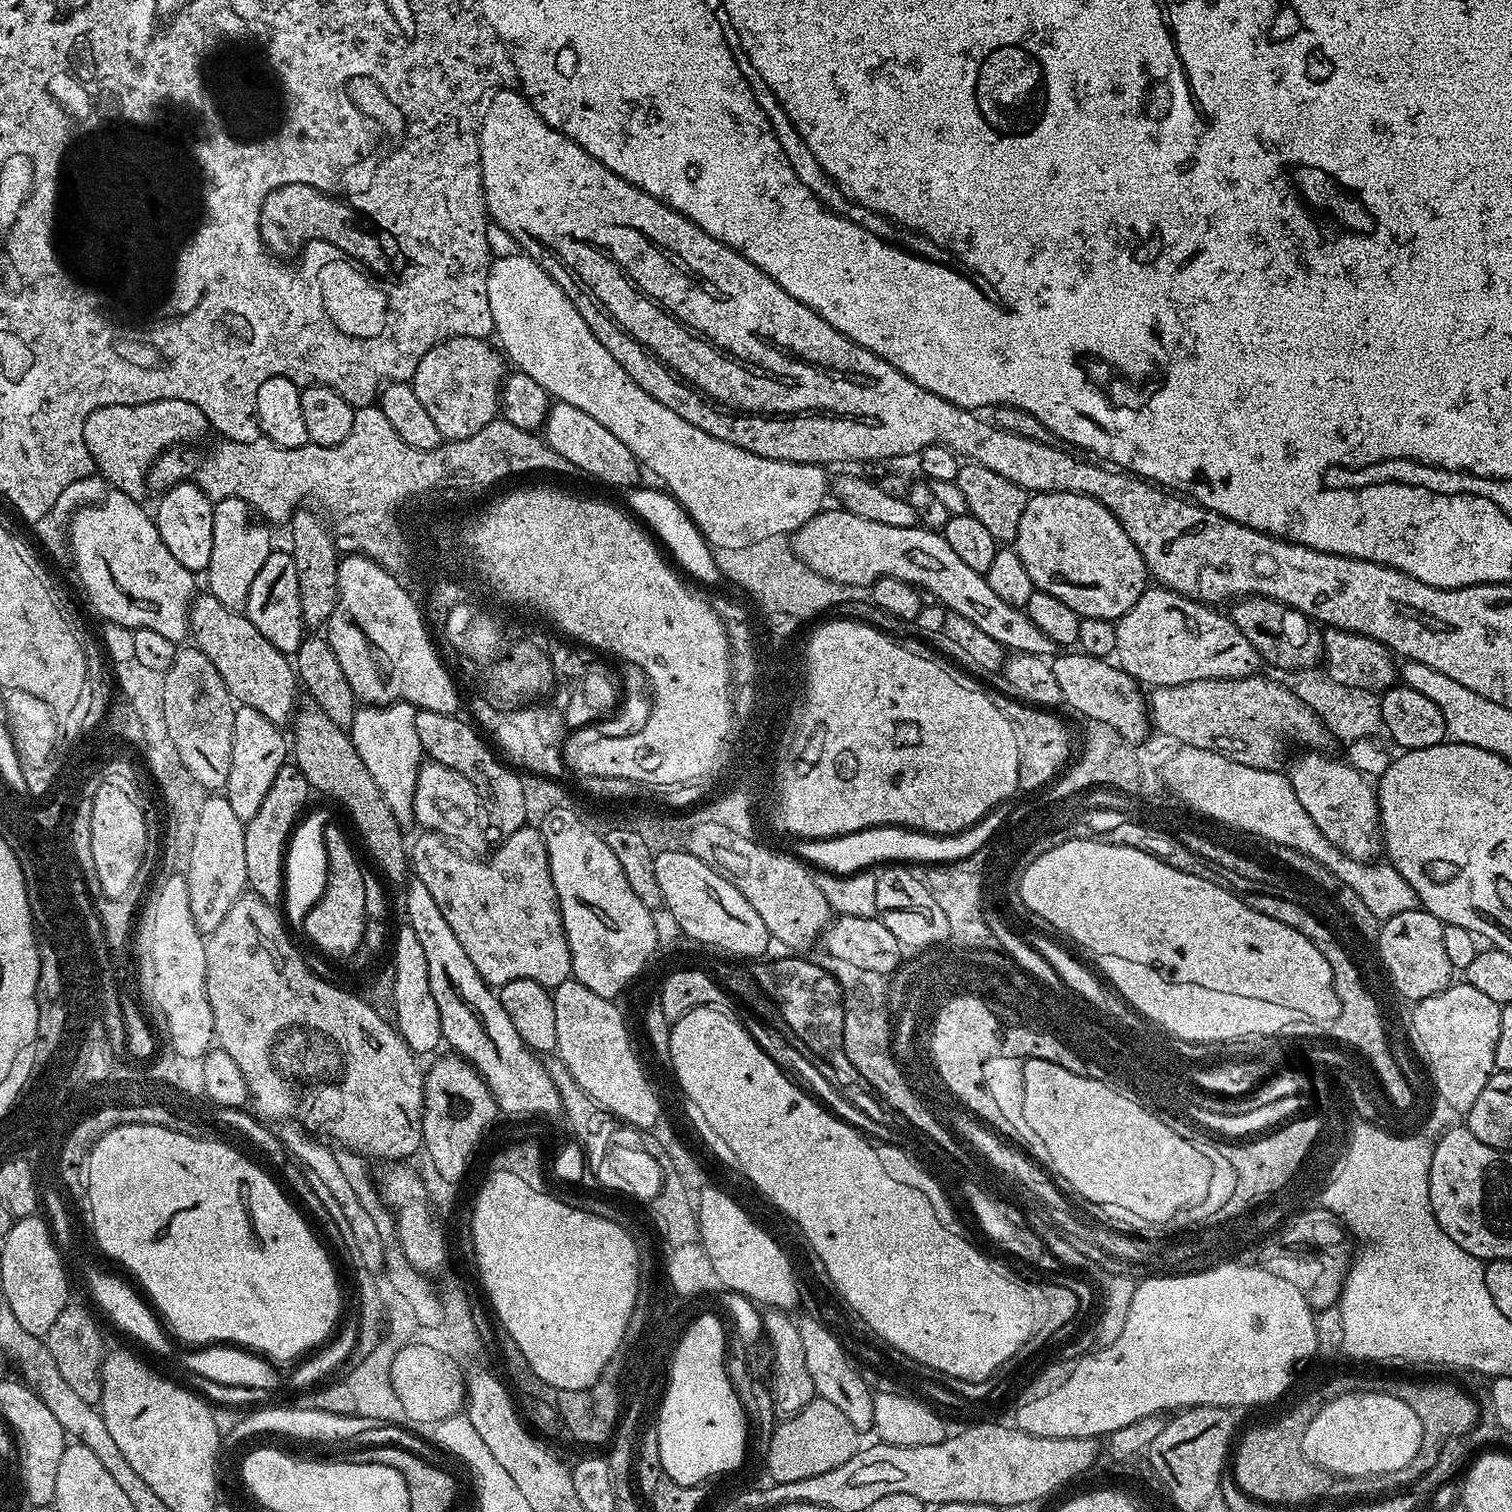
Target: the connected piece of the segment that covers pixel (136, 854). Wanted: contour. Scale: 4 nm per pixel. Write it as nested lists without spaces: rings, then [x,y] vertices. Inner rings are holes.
[[[104,784],[94,794],[93,813],[86,817],[86,826],[87,823],[86,845],[90,850],[94,850],[94,871],[98,873],[98,886],[102,886],[107,899],[113,900],[130,886],[142,863],[143,854],[146,852],[146,820],[134,798],[130,798],[120,787]]]

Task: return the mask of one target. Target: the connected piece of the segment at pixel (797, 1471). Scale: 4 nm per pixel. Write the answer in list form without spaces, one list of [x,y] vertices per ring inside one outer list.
[[[815,1399],[810,1402],[810,1406],[798,1410],[789,1420],[779,1421],[773,1427],[771,1435],[767,1437],[768,1442],[768,1472],[771,1479],[778,1484],[786,1482],[799,1482],[802,1478],[811,1478],[813,1474],[826,1474],[826,1470],[834,1470],[834,1466],[842,1466],[854,1458],[854,1454],[862,1447],[861,1433],[856,1428],[850,1426],[846,1419],[846,1414],[838,1410],[838,1406],[833,1406],[830,1402],[822,1399]]]

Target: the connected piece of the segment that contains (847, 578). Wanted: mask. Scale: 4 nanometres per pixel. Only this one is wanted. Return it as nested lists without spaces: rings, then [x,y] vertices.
[[[839,506],[830,508],[821,510],[790,536],[792,552],[810,566],[810,570],[839,584],[857,586],[871,586],[883,576],[902,578],[902,582],[930,590],[939,603],[950,610],[958,610],[962,618],[970,618],[978,630],[990,634],[990,638],[1009,653],[1025,652],[1048,658],[1057,651],[1056,643],[1030,622],[1027,611],[1002,602],[1002,598],[990,590],[987,575],[966,566],[966,562],[950,550],[950,542],[946,542],[939,531],[923,526],[885,526],[882,522],[870,522],[870,518],[858,518],[858,514],[845,512]]]

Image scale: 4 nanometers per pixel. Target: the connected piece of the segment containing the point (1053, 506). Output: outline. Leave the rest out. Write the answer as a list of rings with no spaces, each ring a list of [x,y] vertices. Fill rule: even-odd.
[[[1037,492],[1029,495],[1026,510],[1022,510],[1022,518],[1018,521],[1018,534],[1014,541],[1018,558],[1022,558],[1022,566],[1026,566],[1026,574],[1030,574],[1030,582],[1037,592],[1054,594],[1070,606],[1082,618],[1102,618],[1117,621],[1125,616],[1138,602],[1144,589],[1149,587],[1148,567],[1134,542],[1130,542],[1130,534],[1122,530],[1122,522],[1089,496],[1073,492]]]

